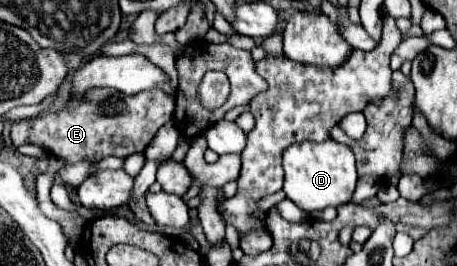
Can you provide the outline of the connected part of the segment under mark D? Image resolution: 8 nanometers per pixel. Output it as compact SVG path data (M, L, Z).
M327 139L323 143L303 141L287 147L283 151L283 169L285 169L283 191L303 211L339 207L351 199L357 185L355 157L351 149L333 139Z

